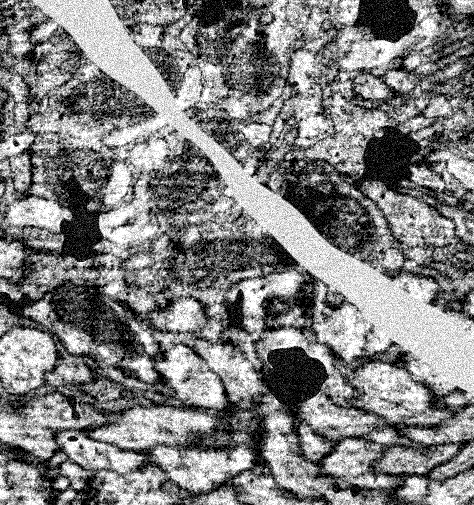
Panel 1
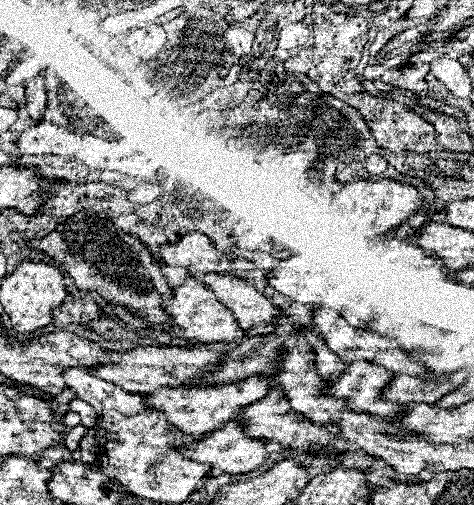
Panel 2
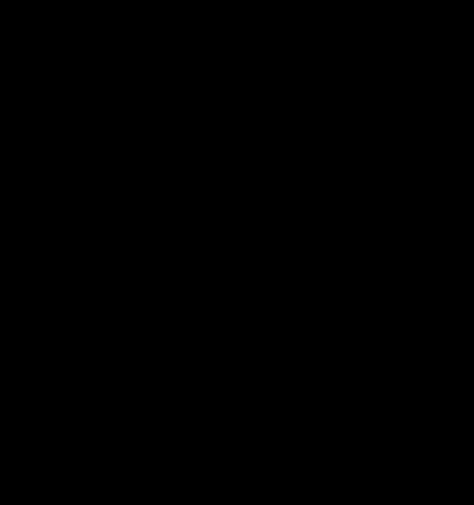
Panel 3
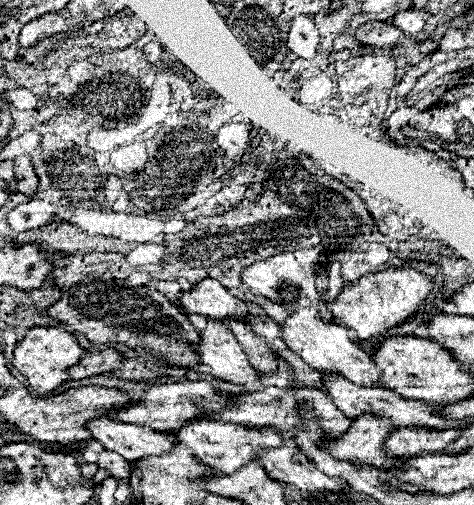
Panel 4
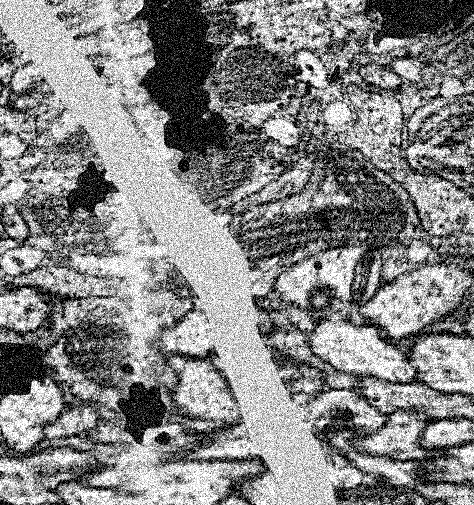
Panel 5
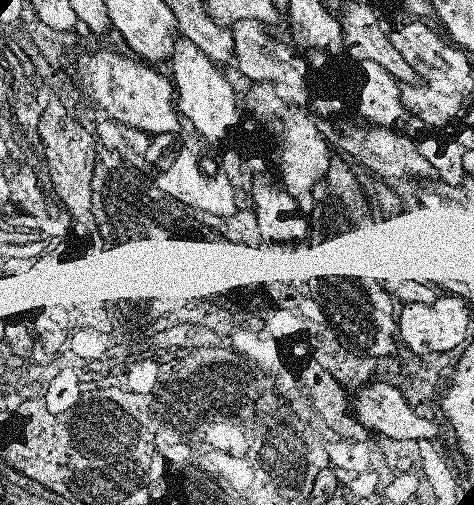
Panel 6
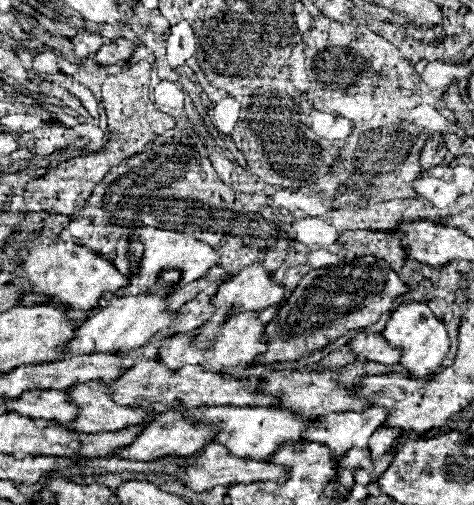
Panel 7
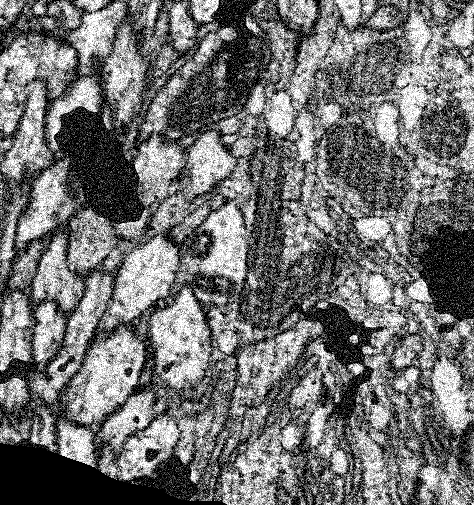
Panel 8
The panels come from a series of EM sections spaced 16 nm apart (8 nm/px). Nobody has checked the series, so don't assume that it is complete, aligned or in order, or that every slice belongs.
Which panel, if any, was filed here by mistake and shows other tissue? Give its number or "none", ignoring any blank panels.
none

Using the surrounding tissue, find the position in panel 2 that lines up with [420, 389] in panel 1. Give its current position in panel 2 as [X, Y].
[430, 266]

